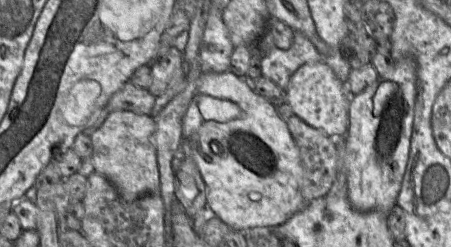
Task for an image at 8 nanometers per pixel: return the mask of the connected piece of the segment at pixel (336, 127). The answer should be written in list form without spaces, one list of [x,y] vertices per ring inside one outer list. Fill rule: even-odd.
[[[324,61],[304,64],[295,71],[286,89],[286,102],[308,125],[319,129],[333,140],[345,138],[351,96],[345,84]]]

